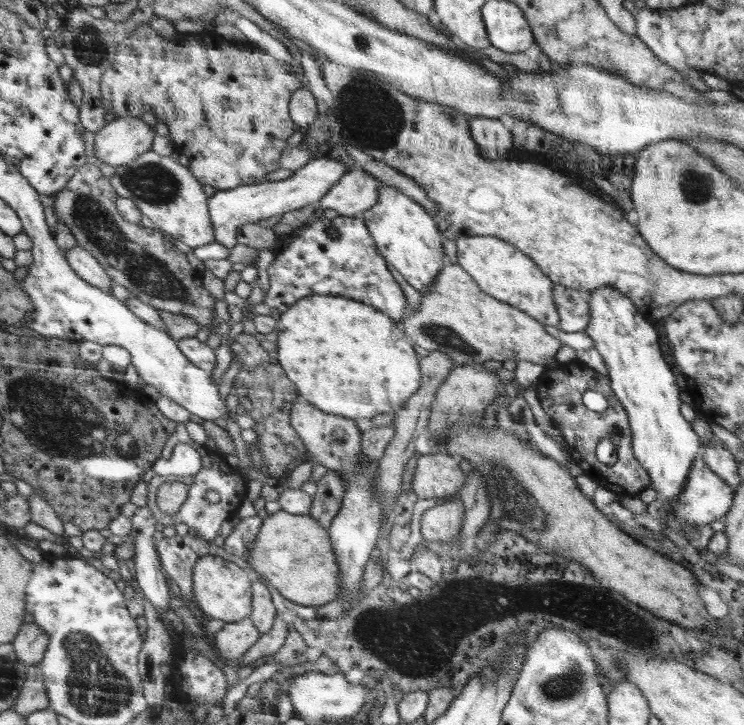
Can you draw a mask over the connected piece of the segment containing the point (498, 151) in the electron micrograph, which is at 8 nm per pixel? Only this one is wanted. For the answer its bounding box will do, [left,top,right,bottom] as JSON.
[472,117,512,161]

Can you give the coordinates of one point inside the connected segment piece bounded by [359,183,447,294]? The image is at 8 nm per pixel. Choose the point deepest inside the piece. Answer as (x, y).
(405, 233)

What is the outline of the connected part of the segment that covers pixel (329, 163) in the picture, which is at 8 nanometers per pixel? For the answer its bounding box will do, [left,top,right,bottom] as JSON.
[209,157,350,249]

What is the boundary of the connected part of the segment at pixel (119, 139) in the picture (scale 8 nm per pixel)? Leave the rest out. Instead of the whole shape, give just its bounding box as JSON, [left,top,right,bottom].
[97,117,156,167]

